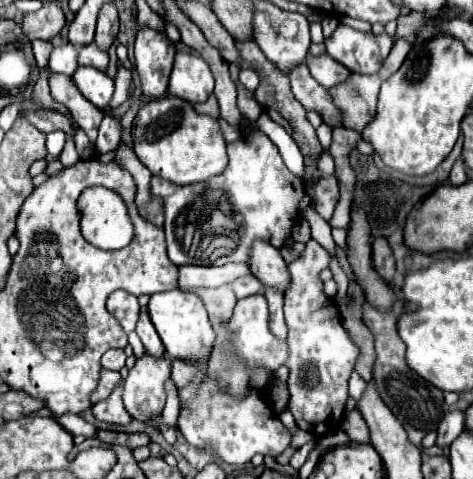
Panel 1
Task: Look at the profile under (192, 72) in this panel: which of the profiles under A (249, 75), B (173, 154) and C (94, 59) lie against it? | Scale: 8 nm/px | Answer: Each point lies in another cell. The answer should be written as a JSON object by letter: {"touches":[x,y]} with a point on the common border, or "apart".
{"A":"apart","B":{"touches":[181,98]},"C":"apart"}

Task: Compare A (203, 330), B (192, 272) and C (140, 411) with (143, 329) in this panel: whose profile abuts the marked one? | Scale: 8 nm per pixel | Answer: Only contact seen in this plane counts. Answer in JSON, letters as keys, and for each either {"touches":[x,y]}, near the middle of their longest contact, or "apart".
{"A":{"touches":[156,331]},"B":"apart","C":{"touches":[154,357]}}

